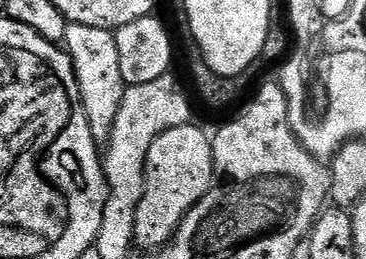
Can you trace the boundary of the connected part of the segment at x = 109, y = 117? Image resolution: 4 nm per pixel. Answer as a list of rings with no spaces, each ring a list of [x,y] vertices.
[[[73,23],[67,28],[63,44],[72,59],[76,80],[79,82],[80,98],[88,121],[91,122],[92,137],[99,146],[106,145],[127,87],[121,76],[116,35],[110,29]]]

